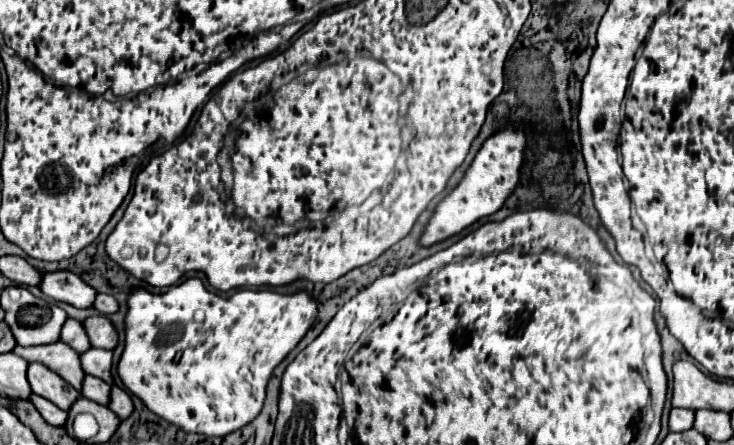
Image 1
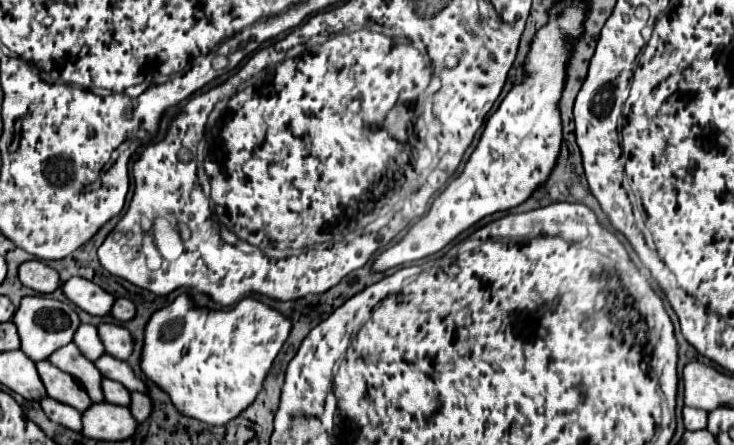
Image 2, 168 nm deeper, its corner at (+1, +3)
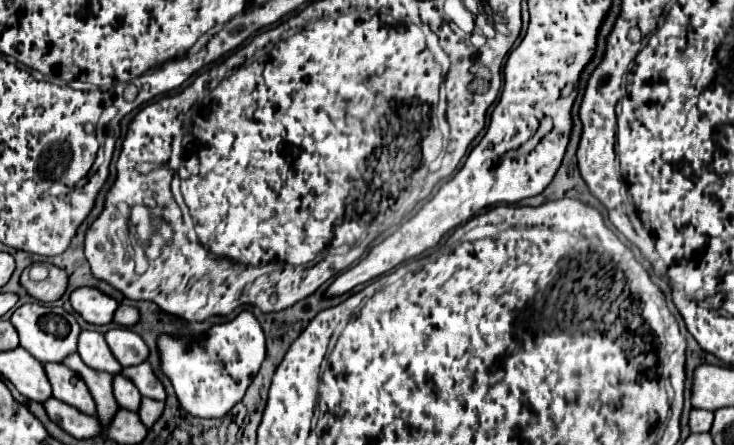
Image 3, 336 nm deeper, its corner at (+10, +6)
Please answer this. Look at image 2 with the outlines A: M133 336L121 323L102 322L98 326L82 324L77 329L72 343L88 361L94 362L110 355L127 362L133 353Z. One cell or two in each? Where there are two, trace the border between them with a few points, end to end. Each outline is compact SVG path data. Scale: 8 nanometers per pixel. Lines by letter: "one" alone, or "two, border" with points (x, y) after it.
A: two, border (97, 326), (98, 337), (104, 346), (106, 354)

